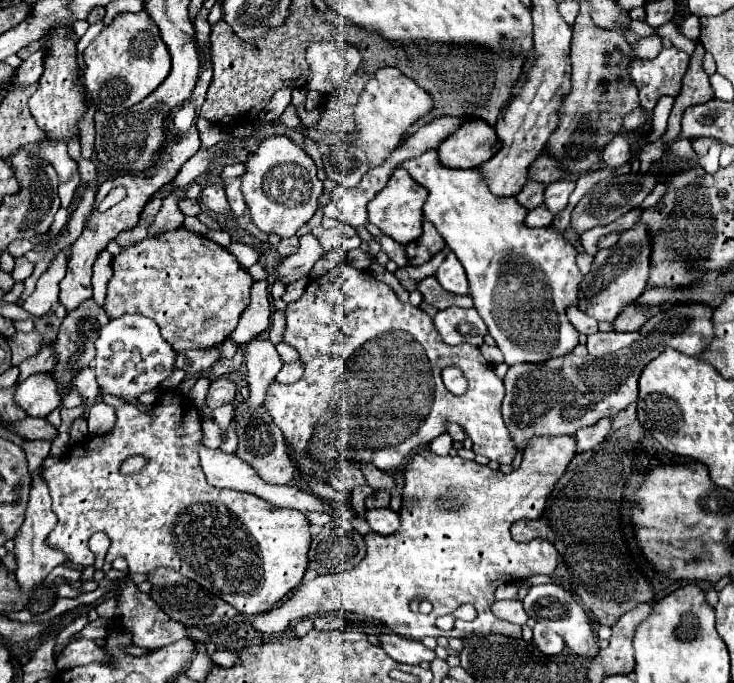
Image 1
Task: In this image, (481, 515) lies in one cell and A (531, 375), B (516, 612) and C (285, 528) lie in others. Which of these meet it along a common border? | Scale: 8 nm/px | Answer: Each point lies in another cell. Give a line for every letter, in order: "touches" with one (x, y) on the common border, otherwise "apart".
A: touches (549, 435)
B: touches (501, 618)
C: touches (264, 611)

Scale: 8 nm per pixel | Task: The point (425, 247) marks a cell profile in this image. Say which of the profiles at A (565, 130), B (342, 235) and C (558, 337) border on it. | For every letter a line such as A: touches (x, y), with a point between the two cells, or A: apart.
A: apart
B: apart
C: touches (437, 231)

